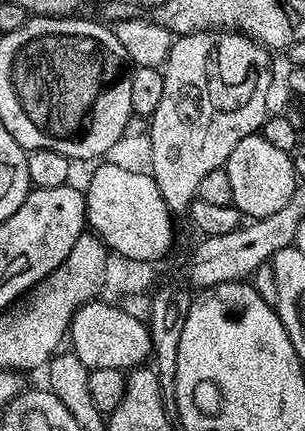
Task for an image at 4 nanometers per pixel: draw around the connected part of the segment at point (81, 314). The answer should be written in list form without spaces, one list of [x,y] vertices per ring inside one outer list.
[[[91,300],[77,310],[68,328],[71,350],[89,370],[121,369],[128,372],[142,367],[154,353],[150,327],[116,303]]]

